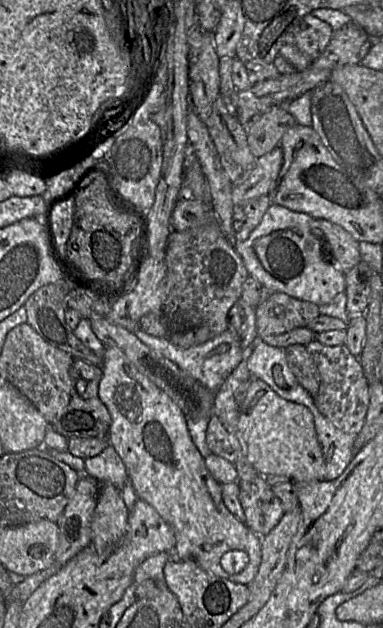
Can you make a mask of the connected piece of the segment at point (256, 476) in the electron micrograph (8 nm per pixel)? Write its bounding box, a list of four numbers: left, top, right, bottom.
[235,459,286,536]

